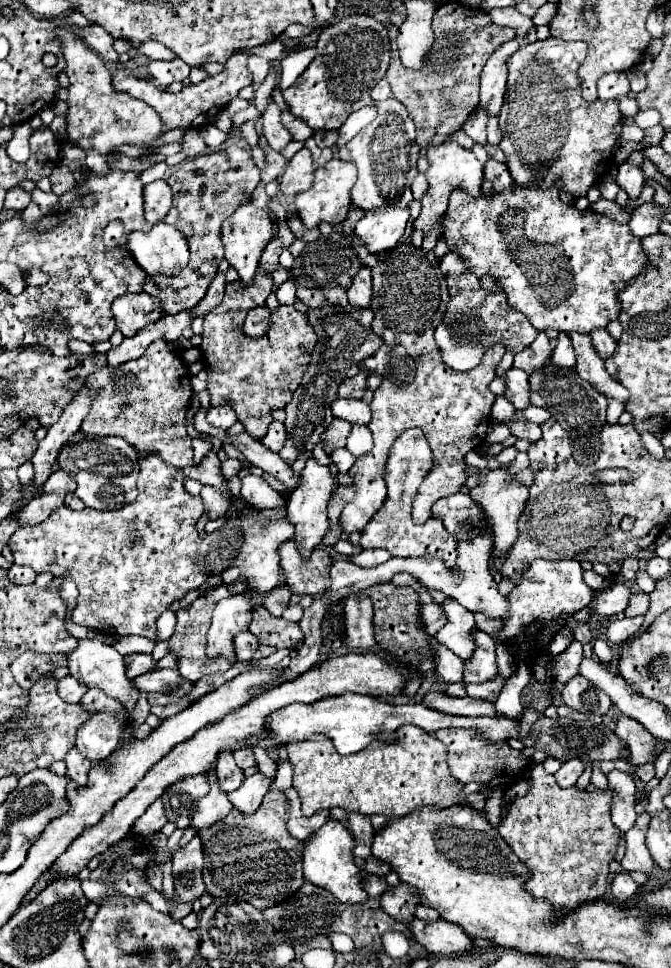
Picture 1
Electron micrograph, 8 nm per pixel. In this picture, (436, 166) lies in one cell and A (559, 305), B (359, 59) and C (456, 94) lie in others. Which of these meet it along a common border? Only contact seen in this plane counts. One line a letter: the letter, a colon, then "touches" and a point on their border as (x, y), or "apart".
A: touches (449, 197)
B: apart
C: touches (435, 144)

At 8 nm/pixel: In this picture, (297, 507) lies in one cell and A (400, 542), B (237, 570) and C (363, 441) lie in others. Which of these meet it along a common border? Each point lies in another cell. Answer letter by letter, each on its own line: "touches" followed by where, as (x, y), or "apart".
A: apart
B: touches (292, 525)
C: apart

